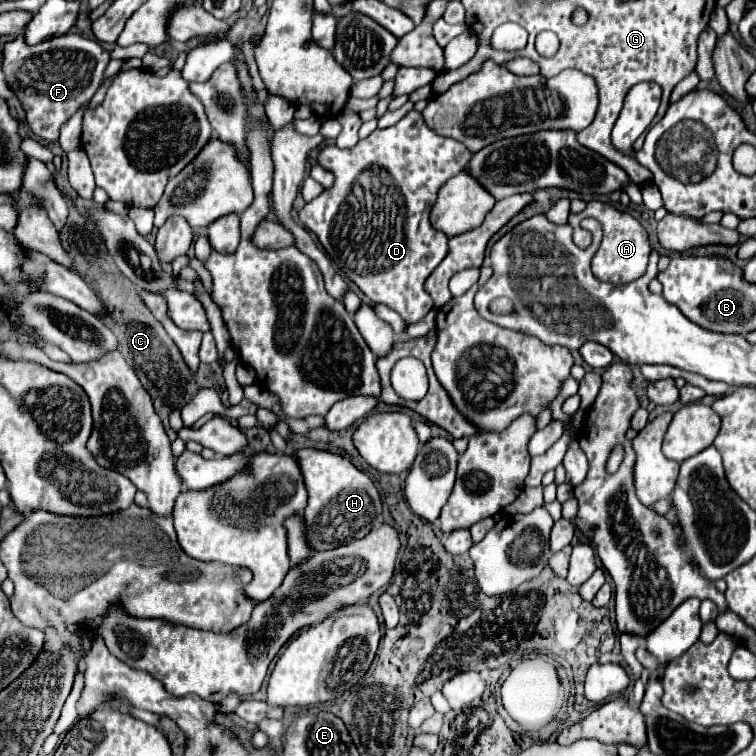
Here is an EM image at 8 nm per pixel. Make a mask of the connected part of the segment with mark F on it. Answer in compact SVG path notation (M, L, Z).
M20 35L6 43L2 67L8 85L24 105L30 129L44 141L58 141L62 123L96 93L108 61L110 55L98 41L84 39L82 35L60 35L32 47Z

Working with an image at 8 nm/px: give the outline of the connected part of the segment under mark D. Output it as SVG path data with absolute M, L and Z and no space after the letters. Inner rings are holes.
M410 111L404 119L388 129L376 129L366 139L358 141L352 149L338 149L336 145L324 147L320 151L318 163L334 173L336 183L332 189L320 193L314 201L306 203L300 211L300 223L316 233L324 251L330 255L334 265L374 301L382 303L406 319L406 323L420 321L432 309L432 297L424 291L424 281L438 267L438 263L448 253L448 237L430 227L430 207L436 201L438 189L454 175L458 175L472 153L458 141L440 137L426 127L418 111ZM376 167L384 169L392 185L378 185Z

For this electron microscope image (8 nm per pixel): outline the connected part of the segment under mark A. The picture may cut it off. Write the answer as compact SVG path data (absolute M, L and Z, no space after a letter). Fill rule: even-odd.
M590 201L582 213L570 215L570 217L576 217L578 221L582 221L584 217L594 217L600 221L604 229L602 243L592 259L592 273L596 279L612 283L612 285L624 285L644 275L646 265L648 265L648 255L650 255L650 243L648 243L648 233L632 215L620 213L600 201Z

